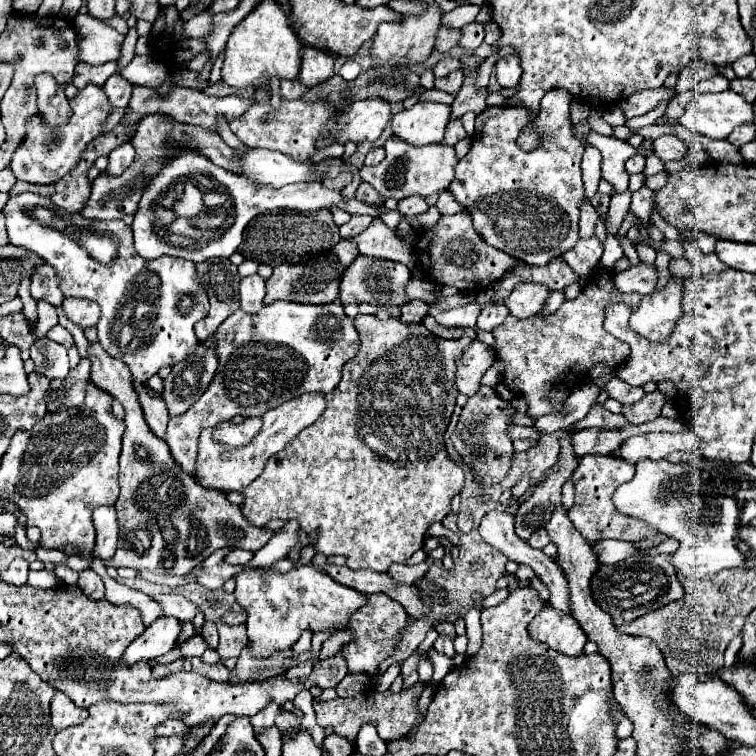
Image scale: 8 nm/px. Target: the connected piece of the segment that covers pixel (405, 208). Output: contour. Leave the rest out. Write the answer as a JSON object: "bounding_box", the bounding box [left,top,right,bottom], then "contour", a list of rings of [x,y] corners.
{"bounding_box":[398,196,428,216],"contour":[[[408,196],[398,202],[398,212],[406,216],[418,216],[418,214],[424,214],[426,210],[428,210],[428,204],[422,196]]]}

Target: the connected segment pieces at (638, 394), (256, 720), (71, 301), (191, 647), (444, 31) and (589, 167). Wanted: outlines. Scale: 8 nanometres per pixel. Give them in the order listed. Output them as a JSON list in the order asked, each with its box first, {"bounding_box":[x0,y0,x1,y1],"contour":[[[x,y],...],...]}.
[{"bounding_box":[606,376,644,404],"contour":[[[614,376],[610,382],[606,382],[606,392],[610,398],[618,400],[620,404],[636,404],[640,402],[640,398],[644,398],[644,390],[638,386],[630,386],[624,380],[620,380],[618,376]]]},{"bounding_box":[250,702,280,734],"contour":[[[268,702],[268,706],[264,710],[260,710],[260,714],[250,718],[250,722],[254,726],[254,732],[258,734],[260,730],[264,730],[268,726],[274,726],[274,720],[276,720],[278,712],[280,712],[280,706],[276,706],[276,702]]]},{"bounding_box":[62,298,100,328],"contour":[[[64,298],[62,306],[66,316],[82,328],[94,326],[100,318],[100,306],[96,306],[96,302],[88,302],[86,298]]]},{"bounding_box":[174,634,208,658],"contour":[[[196,634],[196,636],[192,636],[186,642],[178,642],[174,646],[174,650],[178,650],[184,658],[192,658],[192,656],[202,656],[208,650],[208,644],[206,644],[206,640],[200,634]]]},{"bounding_box":[434,26,460,52],"contour":[[[444,26],[438,30],[438,38],[436,38],[434,48],[438,52],[446,52],[446,50],[454,48],[458,44],[458,40],[460,40],[460,28],[446,28]]]},{"bounding_box":[582,144,600,202],"contour":[[[590,144],[584,146],[584,158],[582,158],[582,174],[584,174],[584,188],[586,188],[586,200],[590,202],[594,194],[598,192],[598,182],[600,182],[600,152],[592,148]]]}]

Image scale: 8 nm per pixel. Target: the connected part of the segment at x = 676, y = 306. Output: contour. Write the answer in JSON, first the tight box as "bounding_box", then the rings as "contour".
{"bounding_box":[630,276,684,342],"contour":[[[672,276],[662,290],[642,298],[638,310],[630,316],[630,326],[650,342],[666,340],[680,320],[682,298],[684,280]]]}

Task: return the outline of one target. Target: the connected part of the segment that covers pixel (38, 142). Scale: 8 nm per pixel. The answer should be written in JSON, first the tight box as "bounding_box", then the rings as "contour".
{"bounding_box":[10,84,114,184],"contour":[[[88,84],[84,90],[80,90],[74,98],[68,100],[72,114],[68,116],[66,124],[62,126],[48,126],[42,118],[42,114],[34,114],[26,120],[26,138],[20,142],[18,150],[12,156],[10,168],[18,180],[32,182],[32,184],[54,184],[62,176],[66,176],[82,158],[88,142],[96,138],[114,106],[108,102],[102,86]]]}

